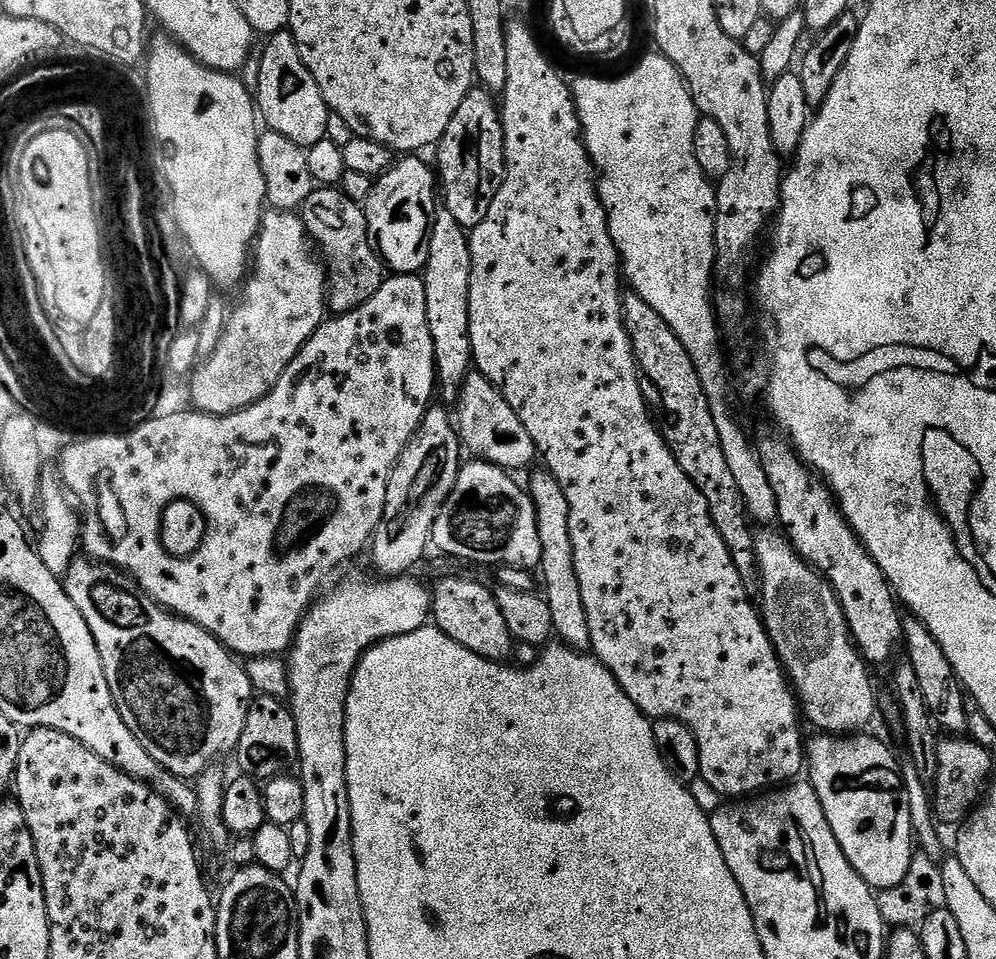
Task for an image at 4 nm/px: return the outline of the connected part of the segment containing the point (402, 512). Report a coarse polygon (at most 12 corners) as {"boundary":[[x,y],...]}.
{"boundary":[[429,407],[386,486],[370,541],[411,573],[462,467],[457,425]]}

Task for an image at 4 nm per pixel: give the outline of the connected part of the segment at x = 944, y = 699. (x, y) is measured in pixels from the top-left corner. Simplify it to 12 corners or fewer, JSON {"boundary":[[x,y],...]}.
{"boundary":[[905,619],[902,648],[926,706],[948,734],[967,733],[966,693],[922,621]]}

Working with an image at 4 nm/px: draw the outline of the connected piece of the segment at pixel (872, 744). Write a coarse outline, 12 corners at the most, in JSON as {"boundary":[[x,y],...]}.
{"boundary":[[816,734],[806,772],[871,888],[910,870],[914,808],[895,754]]}

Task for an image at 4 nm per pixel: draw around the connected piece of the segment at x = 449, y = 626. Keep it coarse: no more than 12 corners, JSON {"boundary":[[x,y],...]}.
{"boundary":[[468,576],[431,585],[431,619],[454,642],[507,661],[495,591]]}

